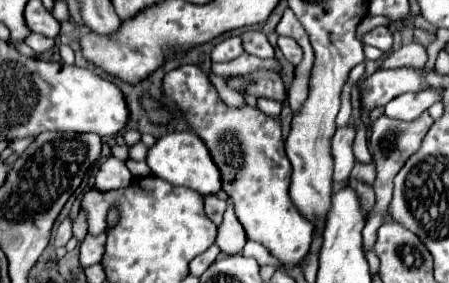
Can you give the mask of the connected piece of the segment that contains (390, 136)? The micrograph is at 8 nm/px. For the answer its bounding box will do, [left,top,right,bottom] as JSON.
[362,114,432,250]

